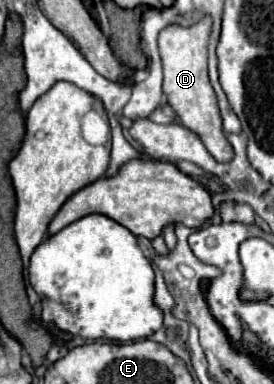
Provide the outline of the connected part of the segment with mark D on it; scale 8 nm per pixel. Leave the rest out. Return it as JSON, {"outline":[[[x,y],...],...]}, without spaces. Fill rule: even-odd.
{"outline":[[[204,16],[200,22],[196,22],[188,28],[180,26],[180,24],[170,24],[160,32],[158,48],[160,48],[160,56],[162,56],[162,66],[164,66],[164,94],[168,96],[168,104],[176,110],[182,124],[200,136],[200,140],[208,148],[208,152],[218,162],[228,162],[228,160],[232,160],[234,150],[222,130],[218,98],[216,98],[216,92],[208,78],[210,30],[212,30],[212,18]]]}

